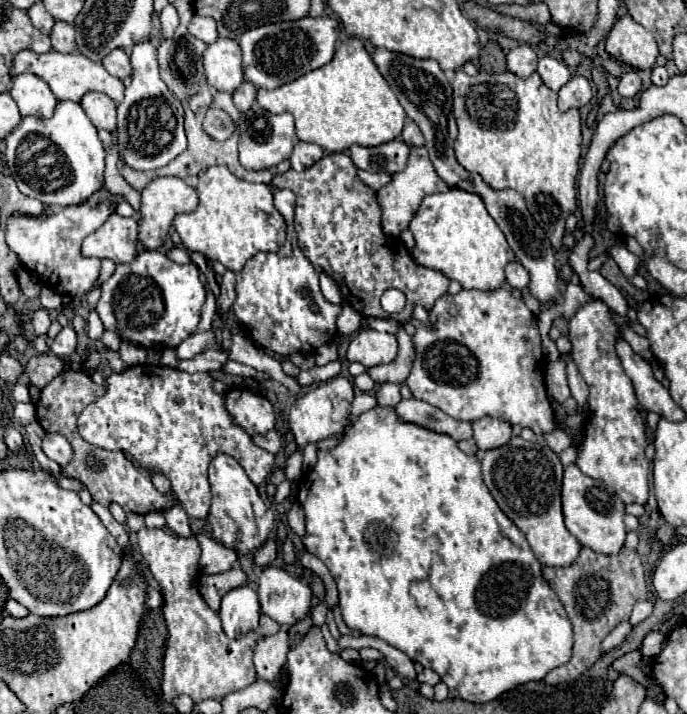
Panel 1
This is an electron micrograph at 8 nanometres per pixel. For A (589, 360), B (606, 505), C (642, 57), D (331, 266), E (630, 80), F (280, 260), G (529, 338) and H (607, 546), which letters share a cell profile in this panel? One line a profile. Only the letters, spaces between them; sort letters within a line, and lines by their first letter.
A
B H
C
D
E
F
G

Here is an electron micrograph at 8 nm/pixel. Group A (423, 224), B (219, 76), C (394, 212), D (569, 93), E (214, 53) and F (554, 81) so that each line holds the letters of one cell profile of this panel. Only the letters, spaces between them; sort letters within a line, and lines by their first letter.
A
B E
C
D
F

